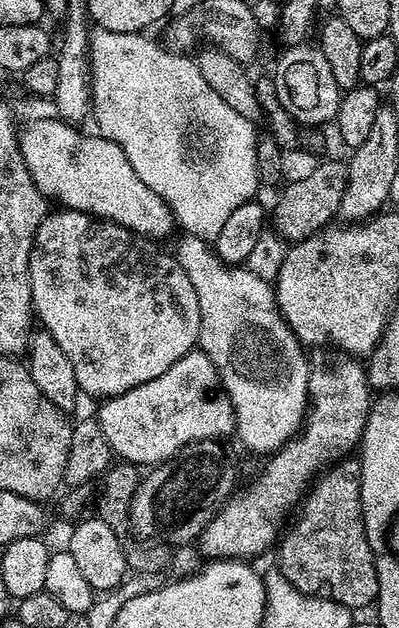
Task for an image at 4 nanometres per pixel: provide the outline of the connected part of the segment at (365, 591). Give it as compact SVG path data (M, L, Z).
M346 457L339 465L326 470L306 491L296 515L288 524L284 534L280 536L279 546L276 548L276 551L278 550L276 566L283 577L305 595L325 596L350 609L372 608L377 602L379 581L373 560L373 550L367 541L365 522L361 512L360 462L356 458Z

